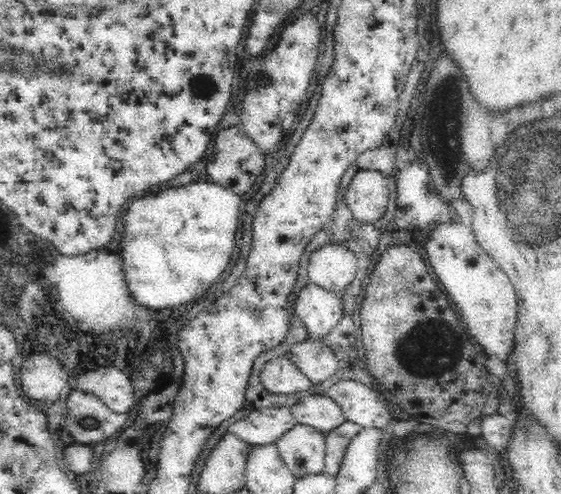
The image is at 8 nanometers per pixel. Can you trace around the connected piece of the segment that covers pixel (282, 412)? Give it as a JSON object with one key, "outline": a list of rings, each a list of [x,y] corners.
{"outline":[[[269,405],[248,409],[247,416],[233,421],[227,429],[250,445],[266,445],[274,443],[281,434],[297,423],[290,407]]]}

